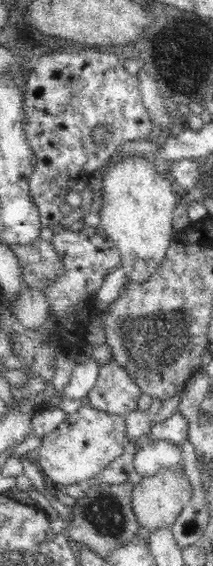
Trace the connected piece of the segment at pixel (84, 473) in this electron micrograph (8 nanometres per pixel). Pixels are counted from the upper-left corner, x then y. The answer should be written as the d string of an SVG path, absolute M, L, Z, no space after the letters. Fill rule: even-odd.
M83 404L75 413L67 413L63 422L57 428L42 437L42 443L37 448L41 472L45 473L49 480L53 482L53 485L58 488L68 484L86 484L87 481L101 474L104 468L109 466L113 460L117 460L126 451L125 446L131 446L131 448L127 448L129 452L135 453L139 449L140 444L127 439L125 420L127 420L125 415L109 414L97 410L89 404Z

